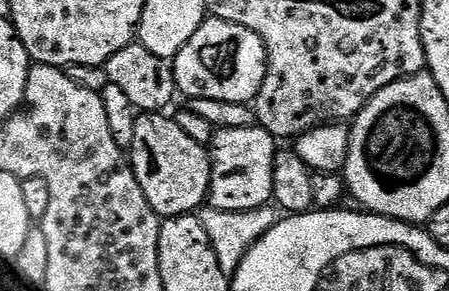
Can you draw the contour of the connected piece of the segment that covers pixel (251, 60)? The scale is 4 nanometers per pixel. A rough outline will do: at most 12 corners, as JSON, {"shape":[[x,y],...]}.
{"shape":[[207,17],[172,59],[187,99],[253,103],[266,49]]}

